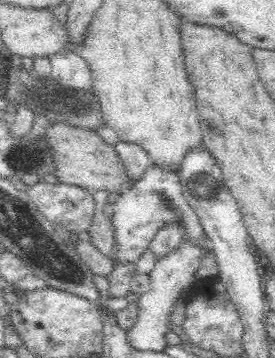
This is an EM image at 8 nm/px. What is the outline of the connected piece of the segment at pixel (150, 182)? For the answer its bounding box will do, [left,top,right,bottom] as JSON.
[108,166,214,269]

